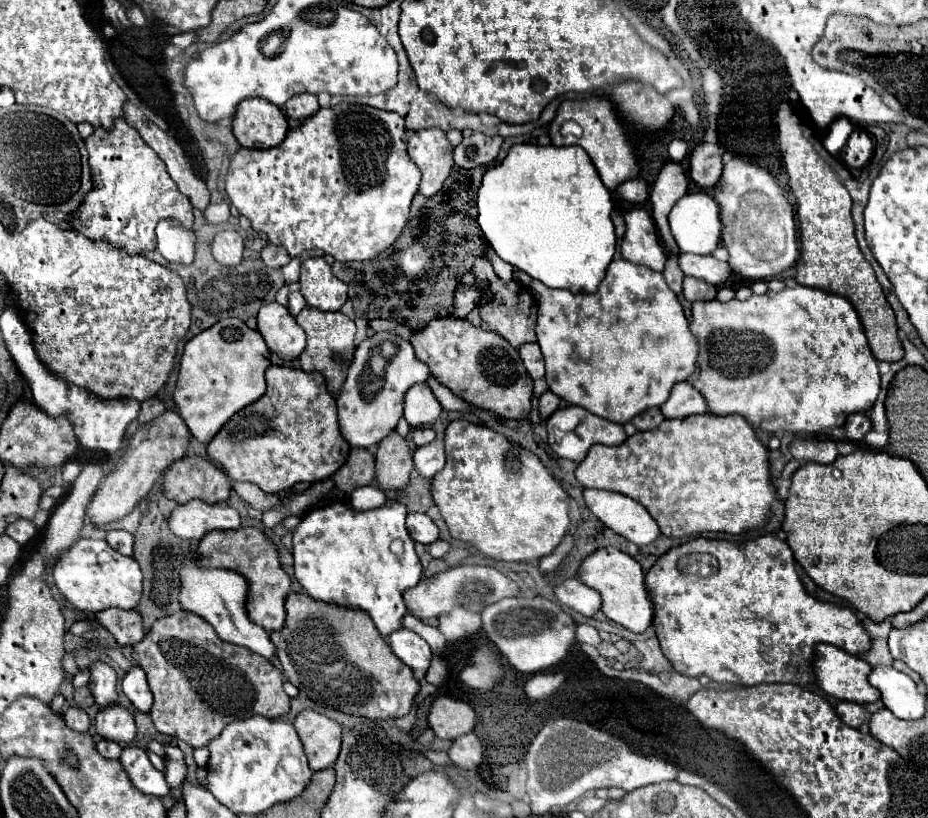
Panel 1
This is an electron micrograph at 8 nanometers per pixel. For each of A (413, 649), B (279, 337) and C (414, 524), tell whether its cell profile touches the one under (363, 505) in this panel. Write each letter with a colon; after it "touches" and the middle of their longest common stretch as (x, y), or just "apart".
A: apart
B: apart
C: apart

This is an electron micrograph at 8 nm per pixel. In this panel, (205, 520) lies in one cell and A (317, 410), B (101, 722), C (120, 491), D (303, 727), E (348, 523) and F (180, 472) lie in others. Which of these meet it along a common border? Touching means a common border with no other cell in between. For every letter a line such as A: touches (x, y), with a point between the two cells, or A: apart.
A: apart
B: apart
C: apart
D: apart
E: apart
F: touches (205, 501)

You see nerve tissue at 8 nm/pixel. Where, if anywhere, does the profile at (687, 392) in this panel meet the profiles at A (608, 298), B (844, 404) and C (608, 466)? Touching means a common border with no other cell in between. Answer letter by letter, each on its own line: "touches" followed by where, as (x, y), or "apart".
A: touches (671, 390)
B: touches (700, 393)
C: touches (687, 416)

